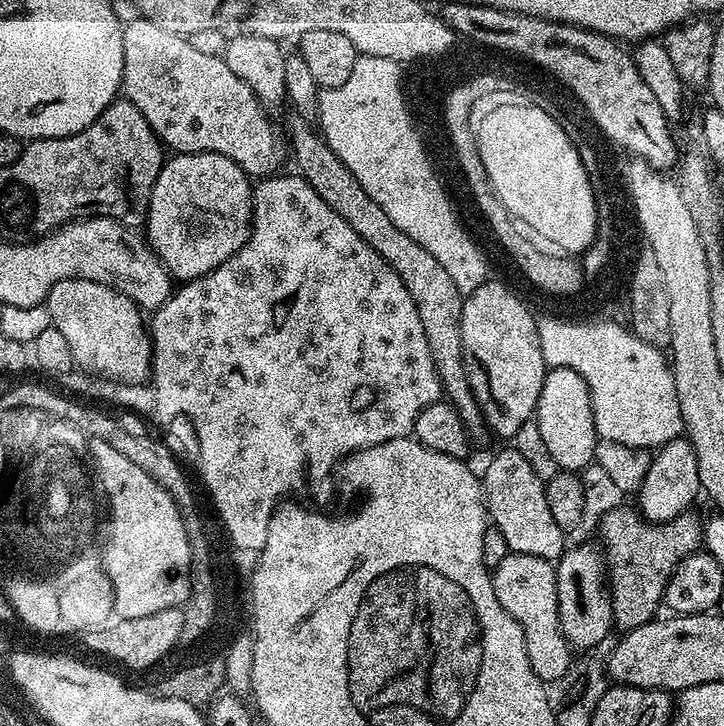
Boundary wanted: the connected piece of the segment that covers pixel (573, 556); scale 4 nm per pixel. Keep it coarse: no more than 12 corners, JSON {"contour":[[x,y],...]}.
{"contour":[[593,544],[555,561],[560,629],[576,650],[614,632]]}

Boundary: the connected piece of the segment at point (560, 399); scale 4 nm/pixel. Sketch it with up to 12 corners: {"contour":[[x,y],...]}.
{"contour":[[545,375],[534,419],[557,469],[583,473],[598,437],[586,382]]}

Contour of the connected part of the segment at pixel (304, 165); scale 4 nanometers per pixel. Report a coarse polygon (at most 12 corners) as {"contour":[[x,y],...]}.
{"contour":[[292,114],[295,171],[402,278],[447,403],[485,435],[463,294]]}

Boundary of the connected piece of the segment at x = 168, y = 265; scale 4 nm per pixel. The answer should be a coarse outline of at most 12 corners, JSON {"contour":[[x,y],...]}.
{"contour":[[220,153],[165,159],[146,241],[197,280],[252,232],[249,175]]}

